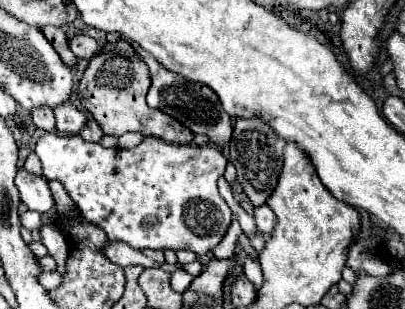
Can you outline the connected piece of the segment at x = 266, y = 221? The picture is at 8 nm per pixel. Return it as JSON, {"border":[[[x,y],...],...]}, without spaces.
{"border":[[[269,205],[255,207],[255,223],[257,229],[263,233],[271,233],[275,227],[275,213],[269,209]]]}

